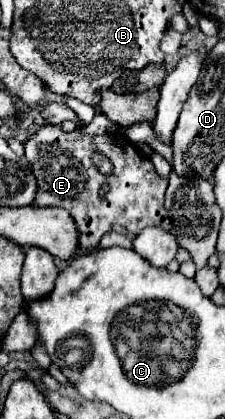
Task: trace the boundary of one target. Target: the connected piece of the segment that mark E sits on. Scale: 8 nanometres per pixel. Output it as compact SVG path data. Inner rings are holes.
M45 125L25 141L25 157L39 183L35 205L67 209L79 227L79 245L83 251L93 251L99 239L115 227L133 235L139 235L145 227L171 229L171 217L163 205L167 179L159 177L153 163L119 133L93 137L77 129L65 133L59 125ZM95 153L105 155L113 163L111 175L103 175L95 167L91 161ZM105 181L107 193L101 195Z

